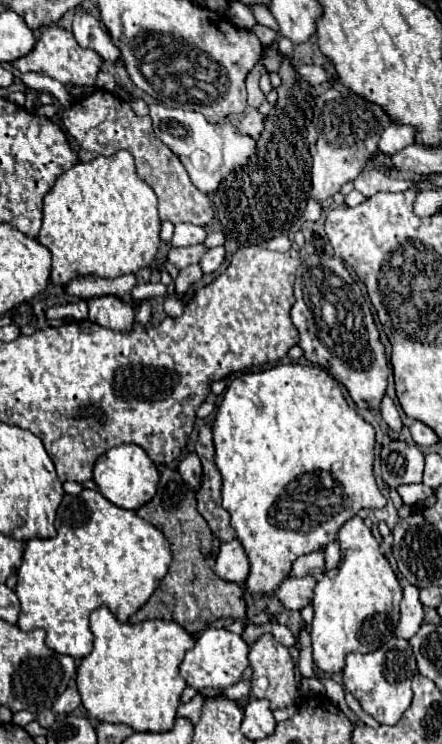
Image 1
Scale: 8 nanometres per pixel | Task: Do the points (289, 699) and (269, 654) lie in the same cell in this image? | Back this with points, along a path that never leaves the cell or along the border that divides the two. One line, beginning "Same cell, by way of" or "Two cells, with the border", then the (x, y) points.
Same cell, by way of (276, 678)

